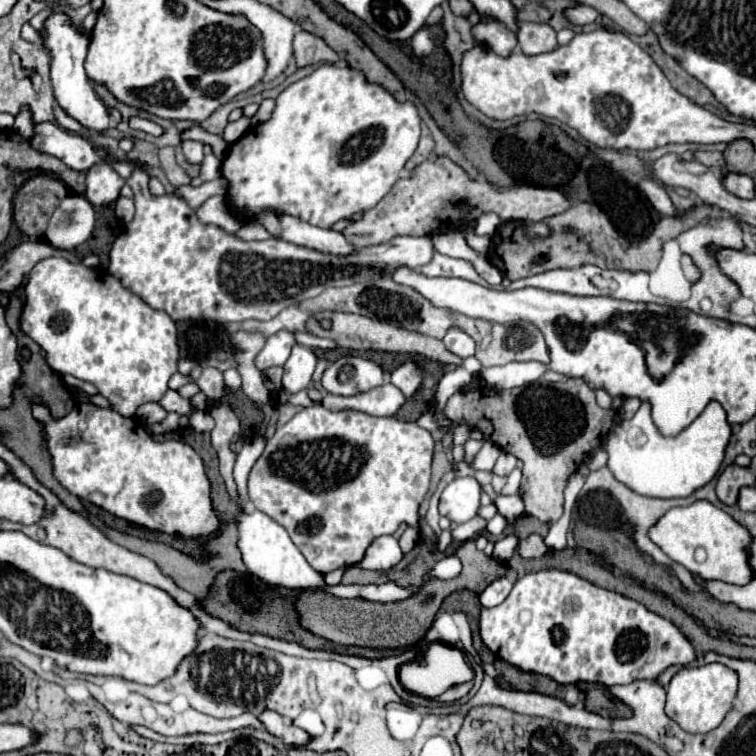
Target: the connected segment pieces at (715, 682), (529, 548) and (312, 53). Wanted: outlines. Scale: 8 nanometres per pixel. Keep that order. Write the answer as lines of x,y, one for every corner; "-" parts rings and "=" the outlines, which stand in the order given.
707,664
701,668
681,668
667,684
667,716
673,718
685,732
699,734
715,730
727,712
733,708
737,696
739,676
723,664
=
531,534
519,544
519,554
523,558
543,558
549,552
545,540
539,534
=
299,30
295,34
293,52
295,52
299,68
303,68
307,64
323,64
323,62
335,64
339,60
339,54
323,38
319,38
311,32
305,32
305,30

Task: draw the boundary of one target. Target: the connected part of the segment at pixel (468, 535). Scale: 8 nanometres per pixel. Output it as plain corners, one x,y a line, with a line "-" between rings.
475,516
473,520
469,520
469,522
459,524
457,528
453,528
453,538
459,540
459,542
465,542
465,540
477,538
479,534
485,532
485,526
487,526
487,520
481,518
481,516

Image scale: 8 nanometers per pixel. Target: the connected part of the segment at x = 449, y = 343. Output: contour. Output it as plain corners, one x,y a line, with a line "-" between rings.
449,328
449,332
443,338
443,344
447,346
447,350
451,350
453,354
461,358
475,354
475,340
459,328

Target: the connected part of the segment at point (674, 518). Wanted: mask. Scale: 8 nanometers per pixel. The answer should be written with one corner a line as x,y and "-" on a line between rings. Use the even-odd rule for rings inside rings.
697,500
691,506
671,508
659,522
649,530
651,540
661,546
661,550
681,566
685,566
691,574
703,580
721,580
735,586
745,586
753,580
755,570
749,564
749,548
753,536
745,526
733,520
721,508
715,508
707,500
-
705,548
707,558
703,562
695,560
695,550

